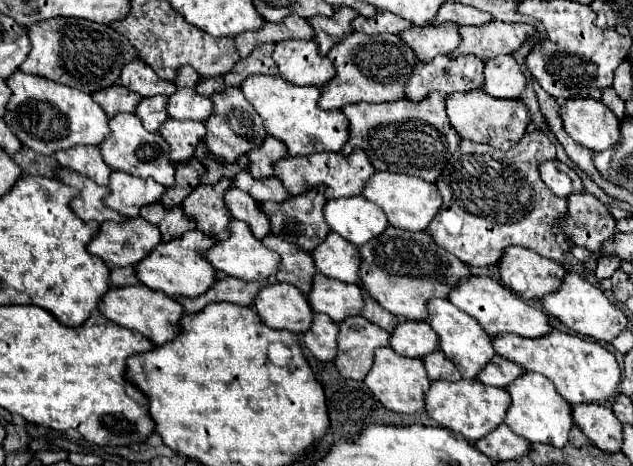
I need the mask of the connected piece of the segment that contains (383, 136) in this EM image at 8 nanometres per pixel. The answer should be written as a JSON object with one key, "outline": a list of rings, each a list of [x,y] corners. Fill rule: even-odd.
{"outline":[[[436,91],[420,103],[414,103],[410,99],[380,105],[356,103],[342,107],[342,113],[350,121],[350,145],[366,151],[376,171],[416,175],[424,181],[434,183],[442,173],[442,167],[446,167],[450,157],[458,151],[458,143],[462,141],[446,115],[446,97]]]}

